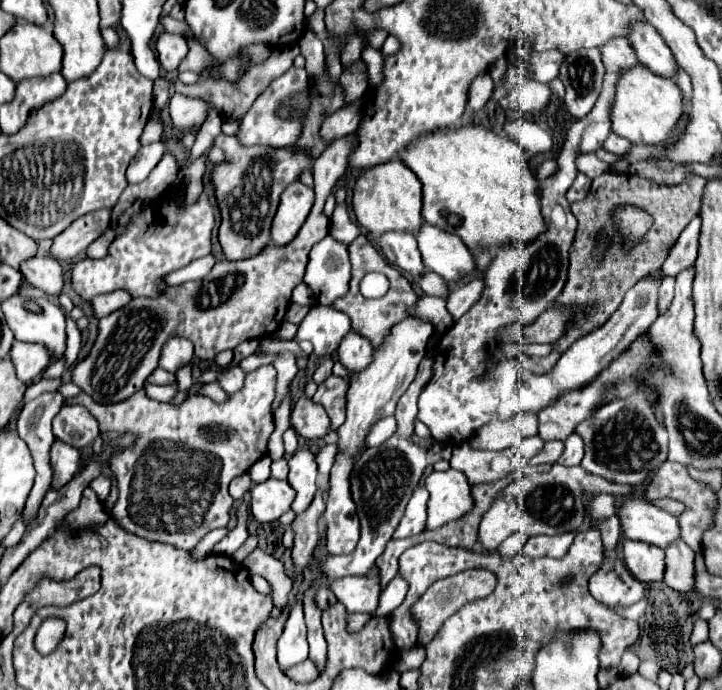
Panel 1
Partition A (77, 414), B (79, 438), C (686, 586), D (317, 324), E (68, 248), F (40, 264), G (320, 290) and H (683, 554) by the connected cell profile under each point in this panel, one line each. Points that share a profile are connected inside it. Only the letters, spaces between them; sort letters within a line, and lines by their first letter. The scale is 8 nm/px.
A B
C H
D
E
F
G

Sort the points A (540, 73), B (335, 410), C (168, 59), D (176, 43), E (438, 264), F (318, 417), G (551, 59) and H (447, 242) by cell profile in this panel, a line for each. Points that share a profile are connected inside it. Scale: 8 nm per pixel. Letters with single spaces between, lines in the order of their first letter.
A G
B
C D
E H
F

